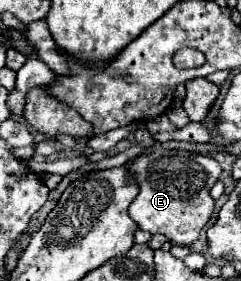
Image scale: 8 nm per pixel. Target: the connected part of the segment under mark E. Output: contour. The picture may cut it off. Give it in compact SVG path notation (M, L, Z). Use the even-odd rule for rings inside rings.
M156 150L154 154L138 156L130 164L130 170L140 186L140 194L128 208L130 218L142 230L164 234L180 246L196 242L214 212L210 188L220 178L220 164L210 156L188 154L184 150Z

